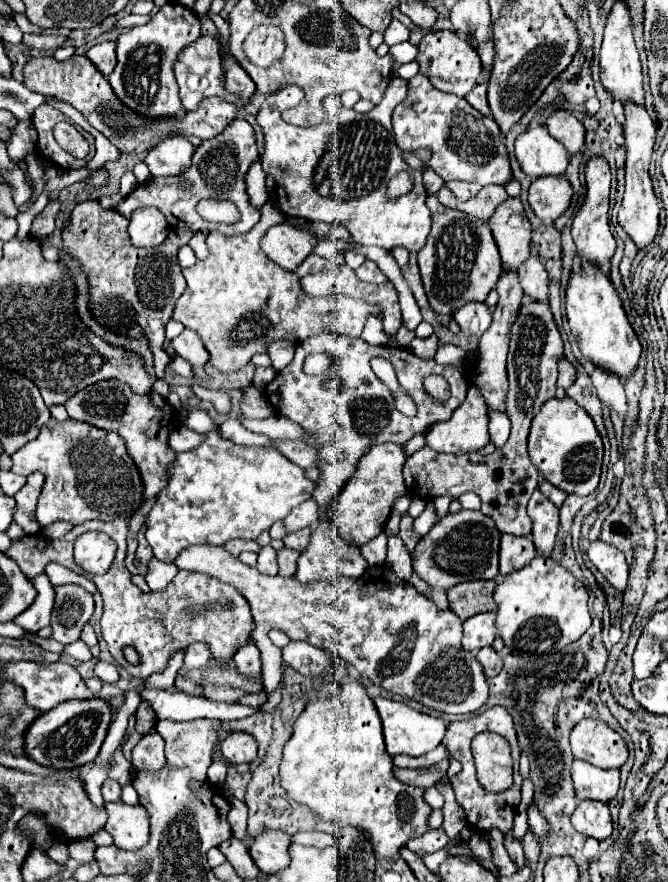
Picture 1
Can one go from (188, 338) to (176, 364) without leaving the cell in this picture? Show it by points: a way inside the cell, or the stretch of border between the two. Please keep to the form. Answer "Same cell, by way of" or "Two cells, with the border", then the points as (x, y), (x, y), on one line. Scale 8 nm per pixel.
Two cells, with the border (174, 355), (181, 356), (184, 360), (187, 360), (191, 364), (191, 367), (193, 367), (193, 369), (195, 370), (196, 379)

